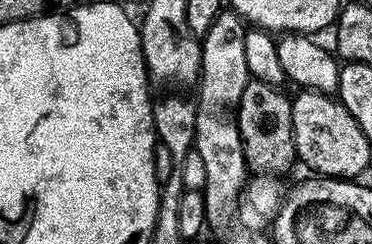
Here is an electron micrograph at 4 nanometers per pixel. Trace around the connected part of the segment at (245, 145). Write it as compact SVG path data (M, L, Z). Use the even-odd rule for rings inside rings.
M249 80L246 92L242 92L242 100L234 107L244 158L249 171L256 176L277 176L297 161L292 98L284 95L280 89L279 85L270 82Z

